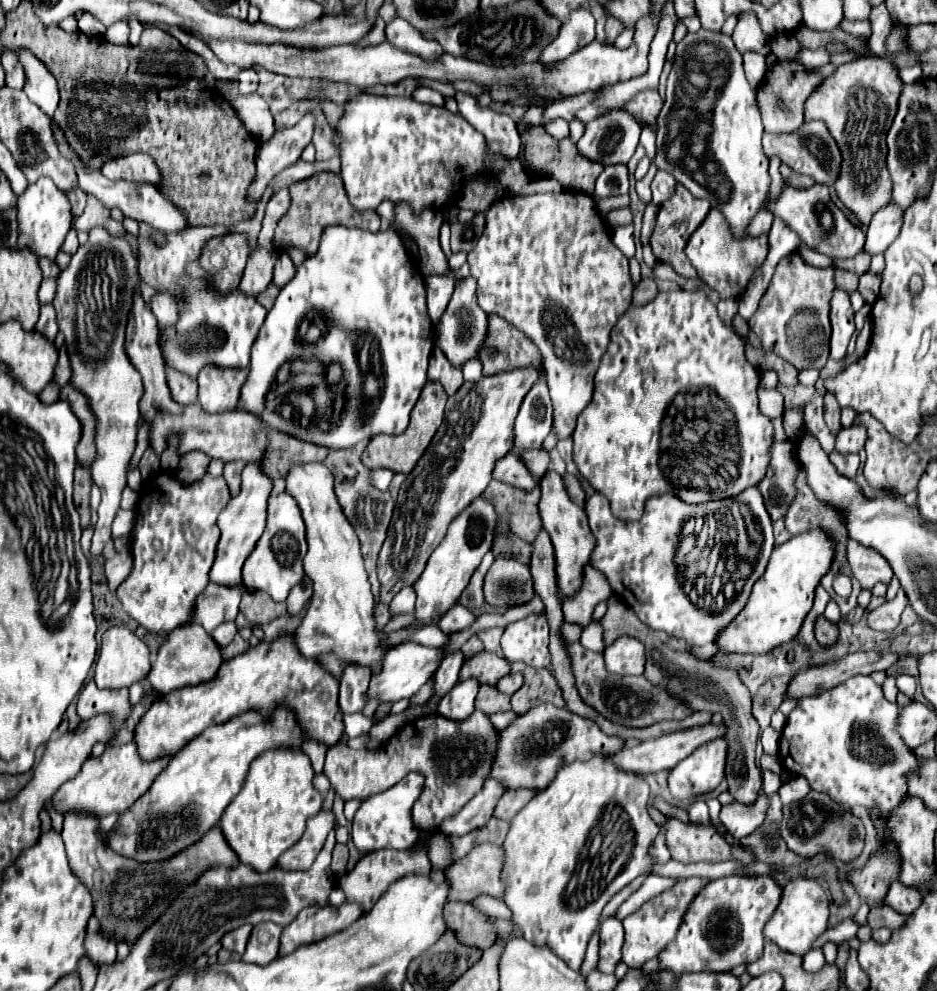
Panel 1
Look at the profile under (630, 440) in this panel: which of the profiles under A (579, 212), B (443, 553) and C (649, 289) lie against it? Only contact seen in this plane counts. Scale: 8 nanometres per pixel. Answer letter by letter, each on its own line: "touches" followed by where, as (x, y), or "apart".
A: touches (597, 368)
B: apart
C: touches (648, 301)

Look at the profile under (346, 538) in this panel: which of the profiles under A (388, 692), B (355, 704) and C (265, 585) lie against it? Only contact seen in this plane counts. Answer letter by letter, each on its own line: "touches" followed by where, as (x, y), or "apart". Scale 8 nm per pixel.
A: touches (387, 652)
B: touches (360, 667)
C: touches (304, 528)

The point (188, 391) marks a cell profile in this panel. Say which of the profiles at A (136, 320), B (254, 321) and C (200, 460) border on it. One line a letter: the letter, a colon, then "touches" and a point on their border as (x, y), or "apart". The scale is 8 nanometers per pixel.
A: touches (171, 394)
B: touches (181, 372)
C: apart

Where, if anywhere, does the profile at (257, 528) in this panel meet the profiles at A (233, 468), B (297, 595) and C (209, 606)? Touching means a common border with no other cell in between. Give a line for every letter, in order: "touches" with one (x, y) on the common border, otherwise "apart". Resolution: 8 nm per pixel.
A: touches (240, 481)
B: apart
C: touches (225, 584)

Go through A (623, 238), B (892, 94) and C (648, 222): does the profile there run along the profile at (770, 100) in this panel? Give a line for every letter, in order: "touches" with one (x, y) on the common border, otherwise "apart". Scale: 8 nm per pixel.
A: apart
B: touches (807, 99)
C: apart

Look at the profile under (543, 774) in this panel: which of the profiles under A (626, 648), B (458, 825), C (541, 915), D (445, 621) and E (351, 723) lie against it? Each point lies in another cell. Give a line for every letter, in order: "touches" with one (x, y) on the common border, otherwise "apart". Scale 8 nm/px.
A: apart
B: touches (497, 782)
C: touches (570, 763)
D: apart
E: apart

